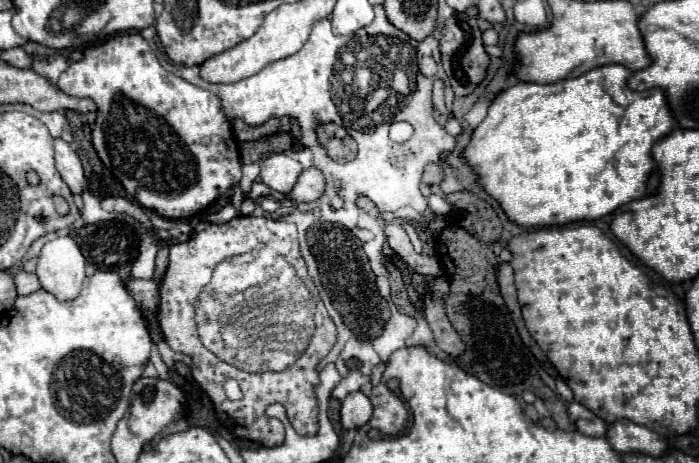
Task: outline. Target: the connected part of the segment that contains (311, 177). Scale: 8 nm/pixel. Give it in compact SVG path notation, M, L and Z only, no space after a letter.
M310 167L300 175L300 181L296 183L296 189L290 191L290 199L302 203L302 201L316 201L322 197L326 187L326 179L320 169Z

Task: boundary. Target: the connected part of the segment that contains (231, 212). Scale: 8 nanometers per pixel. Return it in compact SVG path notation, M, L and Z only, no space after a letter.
M226 205L226 207L222 207L218 213L210 213L210 215L206 215L206 219L210 221L210 223L224 223L224 221L230 221L230 219L234 219L238 213L236 213L236 209L232 207L232 205Z

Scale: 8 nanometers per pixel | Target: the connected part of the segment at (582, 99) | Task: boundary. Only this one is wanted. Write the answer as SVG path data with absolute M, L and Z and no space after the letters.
M602 65L596 69L590 69L588 73L574 77L574 79L562 79L556 83L526 83L520 81L508 89L504 89L490 105L486 119L474 129L470 145L464 151L466 161L474 167L474 171L478 173L478 181L480 185L486 189L486 193L490 197L494 197L500 207L504 209L504 213L508 215L510 221L514 221L520 227L538 227L538 225L568 225L568 223L576 223L576 221L596 221L612 211L616 211L618 207L630 203L630 201L638 201L646 195L646 185L648 185L648 177L650 173L654 173L658 169L654 157L652 157L652 147L666 135L672 133L672 129L676 127L676 119L670 111L668 99L664 89L648 89L642 93L632 91L628 87L628 79L632 77L632 71L626 69L624 65Z

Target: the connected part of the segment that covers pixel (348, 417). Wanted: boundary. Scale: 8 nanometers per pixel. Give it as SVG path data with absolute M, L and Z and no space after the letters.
M362 391L350 393L342 401L340 415L342 415L342 427L344 429L352 429L352 427L358 429L364 423L368 423L368 419L372 417L372 403L370 403L370 399Z

